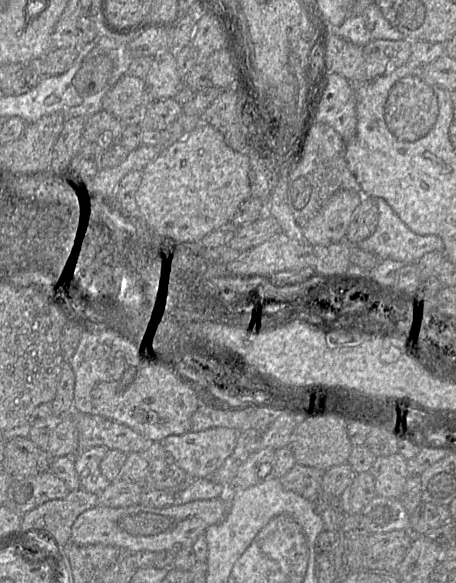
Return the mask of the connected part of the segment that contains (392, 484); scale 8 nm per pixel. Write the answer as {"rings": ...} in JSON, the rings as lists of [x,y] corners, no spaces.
{"rings":[[[400,453],[376,458],[371,474],[375,480],[376,495],[397,498],[410,477],[407,459]]]}

